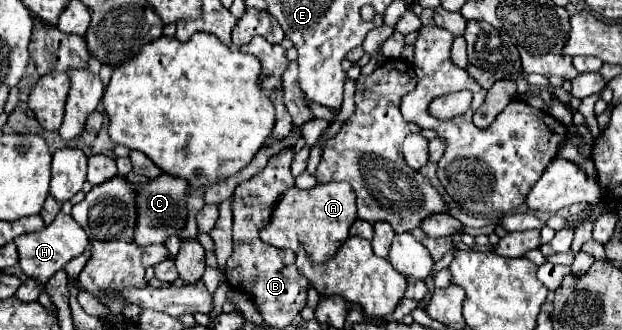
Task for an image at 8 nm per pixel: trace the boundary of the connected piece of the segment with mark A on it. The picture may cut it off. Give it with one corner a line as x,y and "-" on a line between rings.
327,182
317,184
311,190
291,188
287,194
277,202
275,212
269,224
261,230
261,240
275,248
293,248
297,244
305,246
305,252
313,264
327,262
337,254
337,248
349,238
349,228
357,218
355,208
355,194
347,182

